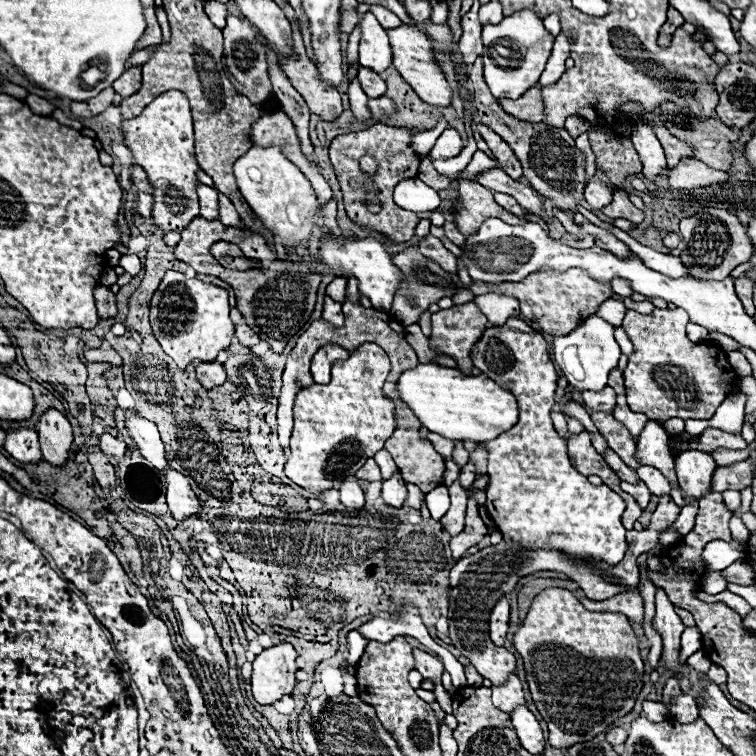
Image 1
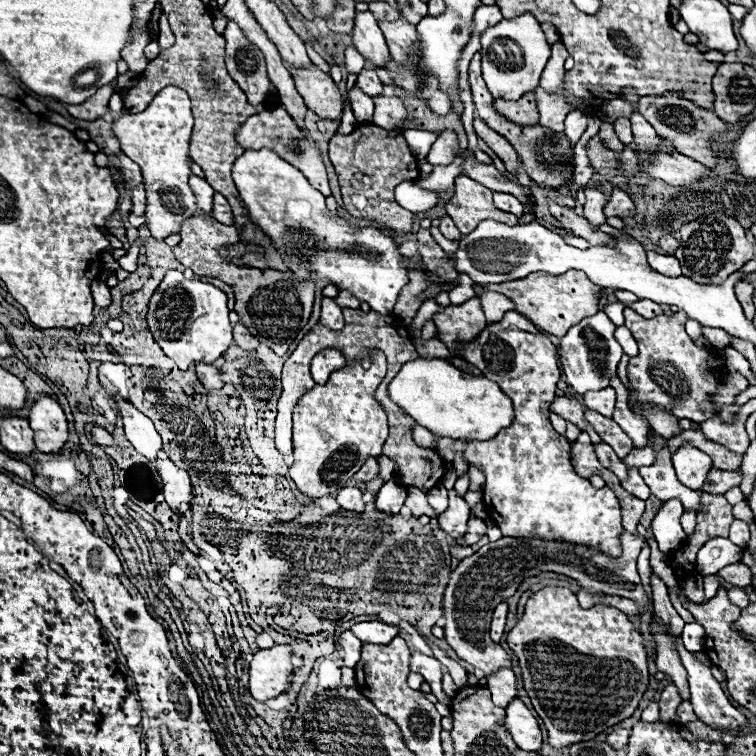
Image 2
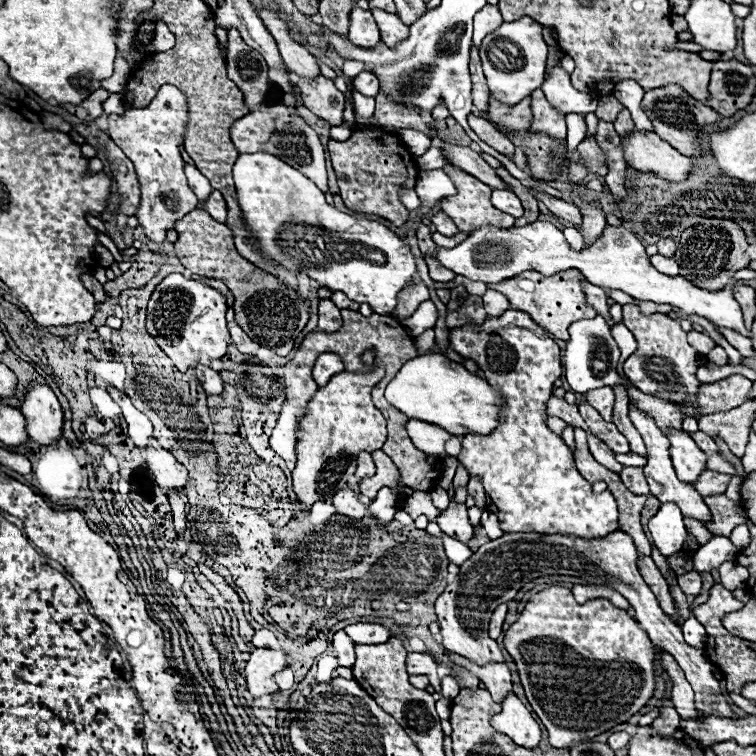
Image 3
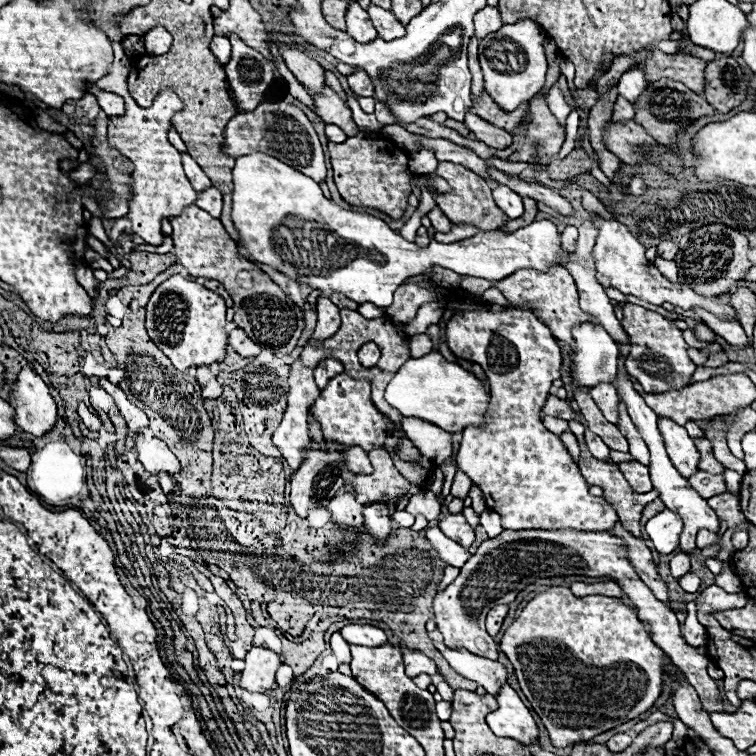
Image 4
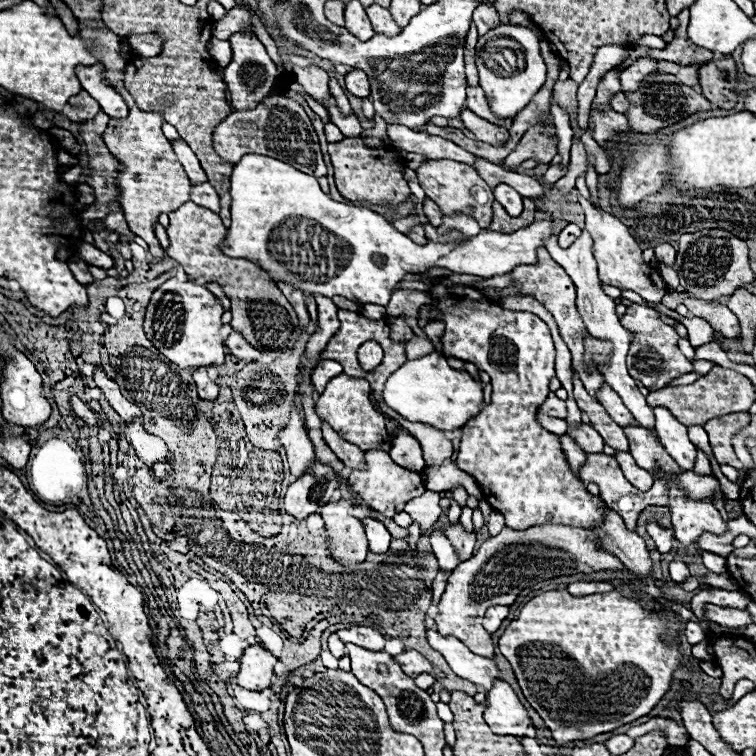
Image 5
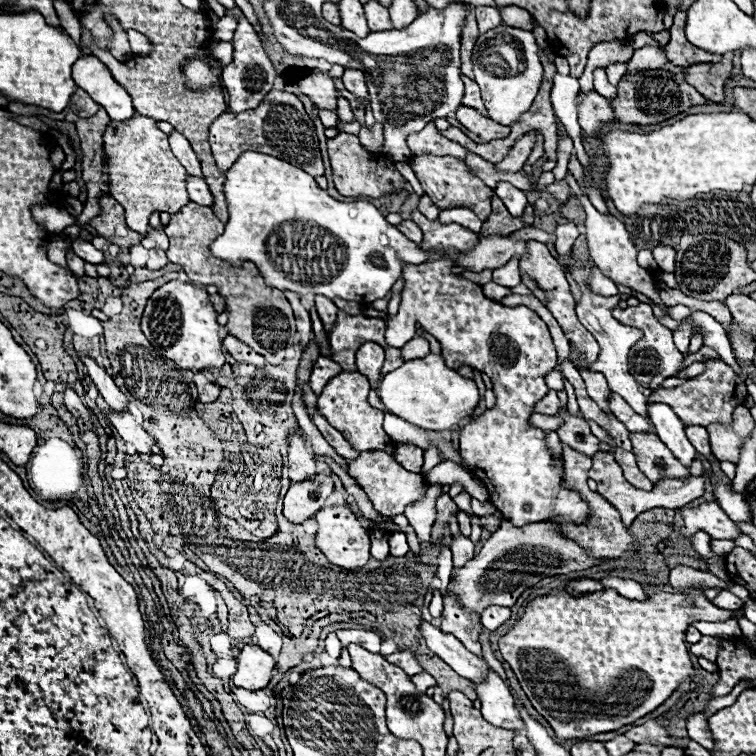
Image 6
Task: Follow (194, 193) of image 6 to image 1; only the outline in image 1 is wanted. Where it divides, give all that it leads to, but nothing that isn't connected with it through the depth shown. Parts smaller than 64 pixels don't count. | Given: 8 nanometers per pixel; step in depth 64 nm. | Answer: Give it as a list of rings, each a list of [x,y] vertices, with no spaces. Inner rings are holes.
[[[218,194],[218,220],[220,220],[224,226],[240,226],[240,228],[244,228],[244,226],[240,224],[238,212],[234,210],[232,202],[230,202],[224,194]]]

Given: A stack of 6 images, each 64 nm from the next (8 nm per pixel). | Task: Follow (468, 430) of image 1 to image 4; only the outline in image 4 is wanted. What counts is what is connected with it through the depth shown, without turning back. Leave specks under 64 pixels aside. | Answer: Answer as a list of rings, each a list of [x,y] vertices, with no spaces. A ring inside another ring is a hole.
[[[434,350],[420,358],[410,358],[386,386],[384,398],[402,416],[420,418],[446,432],[462,432],[466,426],[482,424],[490,400],[482,380],[462,366],[446,362],[444,356]]]

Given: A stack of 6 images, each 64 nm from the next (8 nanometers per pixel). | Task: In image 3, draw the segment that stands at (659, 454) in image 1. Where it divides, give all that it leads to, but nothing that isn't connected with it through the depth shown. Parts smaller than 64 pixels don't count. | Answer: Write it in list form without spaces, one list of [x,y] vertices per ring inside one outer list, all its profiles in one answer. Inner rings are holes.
[[[616,454],[616,460],[622,466],[644,466],[646,464],[646,458],[636,456],[636,454]],[[666,504],[654,514],[648,522],[648,530],[662,556],[672,556],[682,550],[686,528],[680,510],[674,504]]]

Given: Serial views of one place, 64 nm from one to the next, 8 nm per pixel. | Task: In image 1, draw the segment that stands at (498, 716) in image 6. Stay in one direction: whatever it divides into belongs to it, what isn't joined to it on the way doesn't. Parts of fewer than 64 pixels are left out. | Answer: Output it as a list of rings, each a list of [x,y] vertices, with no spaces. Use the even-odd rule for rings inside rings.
[[[516,706],[510,712],[510,720],[520,744],[532,754],[542,754],[546,742],[544,742],[544,734],[536,716],[526,706]]]

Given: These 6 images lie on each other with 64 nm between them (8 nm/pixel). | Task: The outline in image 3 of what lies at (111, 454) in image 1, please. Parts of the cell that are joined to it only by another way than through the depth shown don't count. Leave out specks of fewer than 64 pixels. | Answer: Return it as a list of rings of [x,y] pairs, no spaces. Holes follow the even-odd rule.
[[[86,416],[84,424],[86,424],[86,432],[88,432],[88,436],[94,438],[94,440],[98,440],[98,438],[106,432],[104,426],[102,426],[102,422],[100,422],[98,418],[94,418],[94,416]]]

